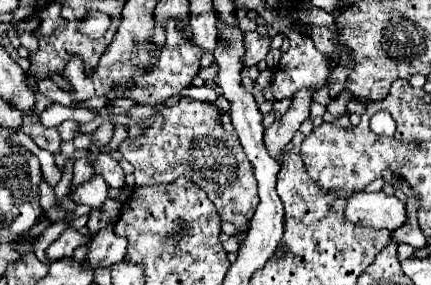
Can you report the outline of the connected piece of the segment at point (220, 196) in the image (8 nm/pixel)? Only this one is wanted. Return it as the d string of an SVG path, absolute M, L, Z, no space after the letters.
M181 98L177 106L163 108L159 118L145 128L141 136L125 138L119 144L119 152L135 166L137 186L171 182L179 176L199 184L213 200L221 220L235 226L235 237L239 242L245 240L259 196L251 162L243 156L243 146L239 146L239 138L235 136L235 128L227 112L219 112L219 108L209 102Z

